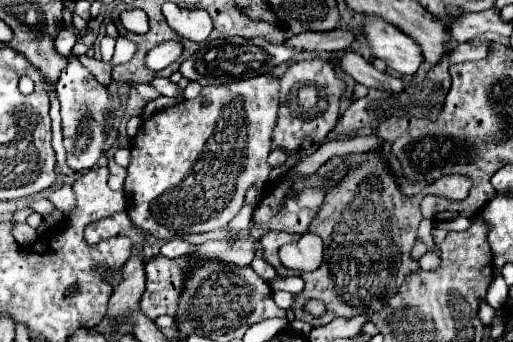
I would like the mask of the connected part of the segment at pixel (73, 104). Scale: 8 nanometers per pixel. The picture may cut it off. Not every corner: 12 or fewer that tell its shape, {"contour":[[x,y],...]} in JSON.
{"contour":[[70,61],[56,83],[66,163],[96,165],[118,93]]}

